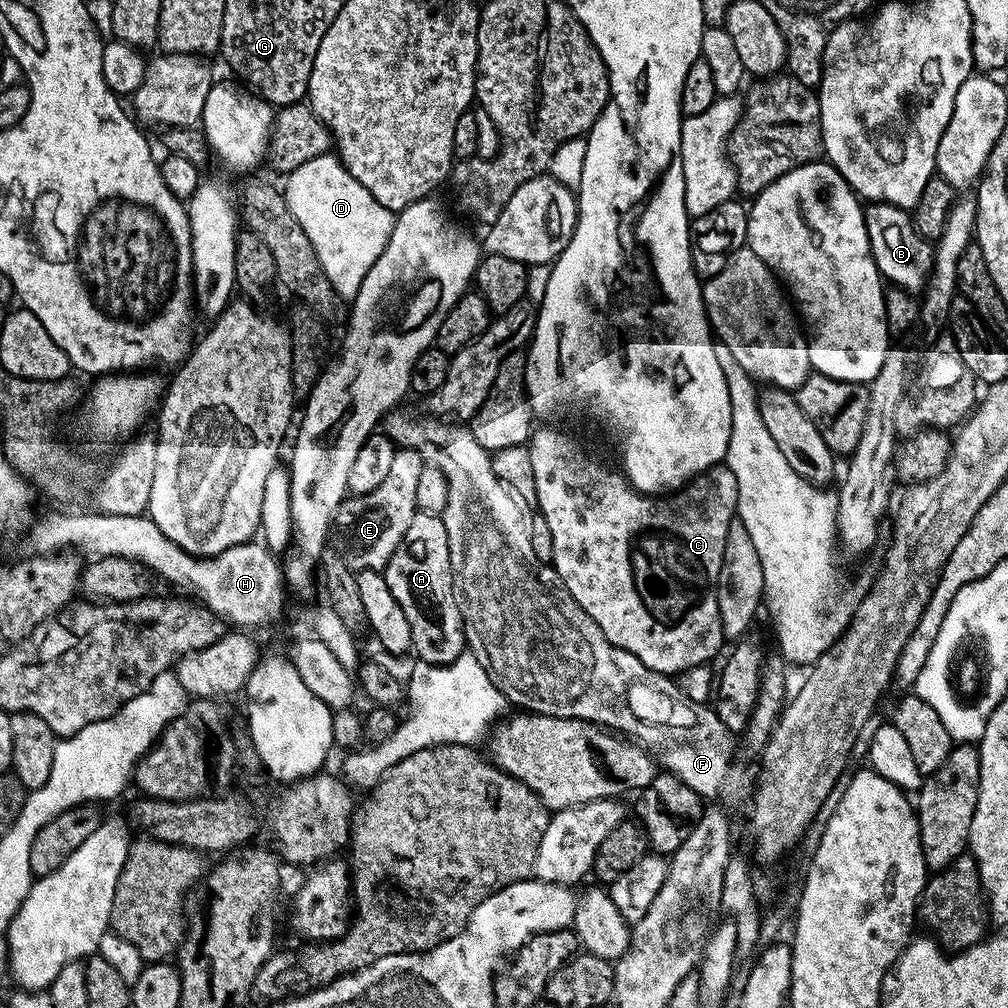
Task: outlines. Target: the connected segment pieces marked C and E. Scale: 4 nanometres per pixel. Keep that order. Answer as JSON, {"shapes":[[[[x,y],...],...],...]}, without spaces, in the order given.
{"shapes":[[[[540,426],[533,431],[527,445],[530,450],[530,462],[534,469],[534,486],[536,487],[535,507],[540,507],[544,515],[546,534],[552,540],[550,553],[551,567],[560,575],[560,581],[565,590],[594,618],[594,622],[606,634],[606,638],[614,646],[634,654],[638,662],[642,662],[650,670],[661,672],[663,676],[675,677],[692,668],[707,665],[720,652],[720,647],[726,644],[722,630],[722,618],[718,612],[718,598],[716,597],[716,583],[718,570],[722,570],[722,550],[726,550],[726,530],[730,530],[730,522],[737,519],[736,503],[738,502],[738,482],[727,466],[709,468],[707,472],[697,475],[696,479],[687,486],[679,489],[675,494],[665,495],[663,498],[646,496],[624,479],[619,471],[607,468],[600,460],[595,460],[574,437],[568,432],[559,432],[556,426]]],[[[397,447],[394,462],[390,466],[390,474],[386,474],[382,486],[378,486],[378,490],[372,490],[370,494],[349,495],[340,504],[334,521],[334,540],[336,536],[337,542],[335,541],[335,543],[342,553],[344,561],[351,568],[354,570],[374,570],[375,572],[387,568],[394,550],[402,542],[410,522],[418,511],[414,494],[417,493],[418,474],[422,474],[424,466],[424,460],[414,449]]]]}

